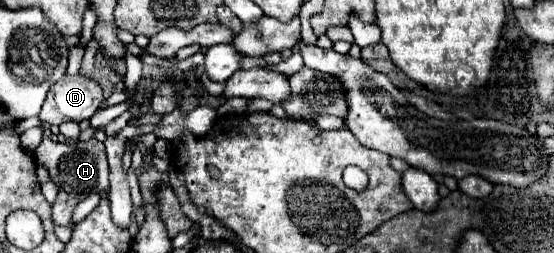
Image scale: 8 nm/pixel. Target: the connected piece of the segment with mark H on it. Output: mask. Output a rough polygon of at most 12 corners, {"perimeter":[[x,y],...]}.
{"perimeter":[[48,138],[34,160],[58,186],[54,224],[92,192],[108,190],[104,144],[96,138],[66,148],[64,164],[48,164]]}

